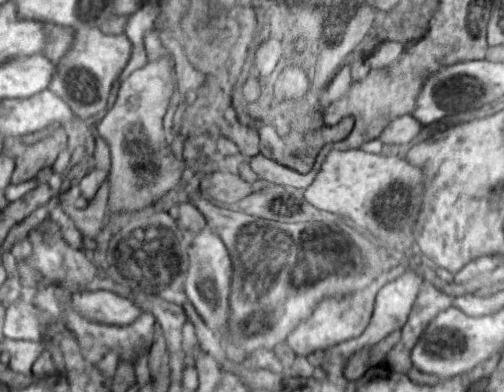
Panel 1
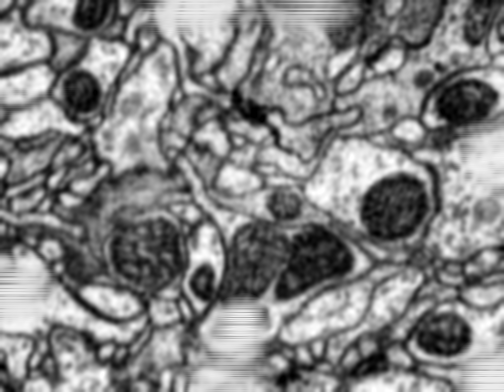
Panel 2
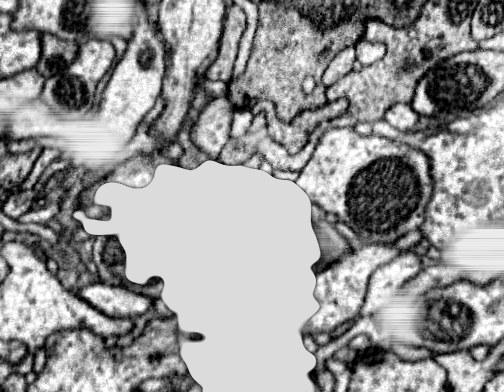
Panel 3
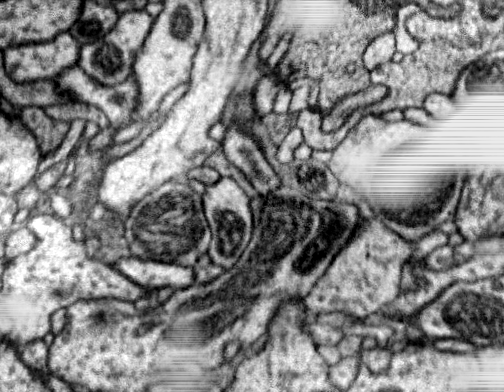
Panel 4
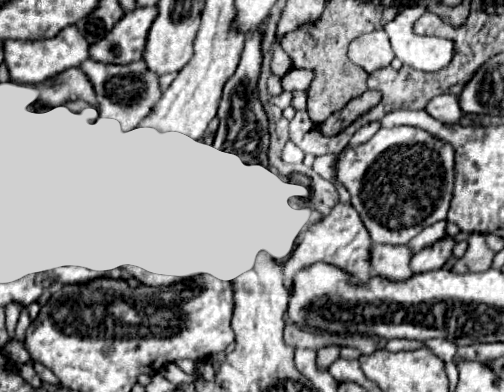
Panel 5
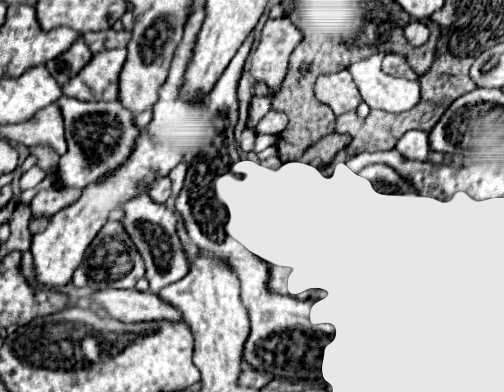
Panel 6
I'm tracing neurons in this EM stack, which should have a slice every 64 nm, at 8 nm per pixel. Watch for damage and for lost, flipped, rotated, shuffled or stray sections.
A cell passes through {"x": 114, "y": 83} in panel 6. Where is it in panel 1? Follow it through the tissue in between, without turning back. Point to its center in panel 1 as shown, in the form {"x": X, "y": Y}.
{"x": 82, "y": 81}

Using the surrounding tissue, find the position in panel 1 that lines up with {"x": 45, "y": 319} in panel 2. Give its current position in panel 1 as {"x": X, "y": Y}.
{"x": 47, "y": 323}

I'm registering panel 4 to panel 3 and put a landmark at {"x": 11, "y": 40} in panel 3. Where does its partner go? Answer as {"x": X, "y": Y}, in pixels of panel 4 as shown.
{"x": 44, "y": 1}

